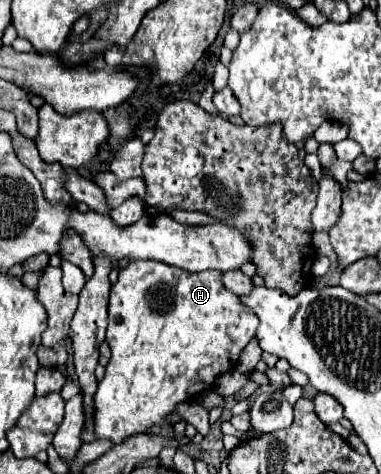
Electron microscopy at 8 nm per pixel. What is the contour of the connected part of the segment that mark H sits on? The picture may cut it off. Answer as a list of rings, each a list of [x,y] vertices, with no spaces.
[[[130,261],[130,265],[126,269],[120,271],[116,285],[110,291],[110,305],[108,305],[108,329],[106,329],[106,343],[112,349],[112,357],[110,363],[106,367],[106,375],[104,379],[98,383],[98,391],[94,395],[94,407],[96,407],[96,435],[98,439],[112,439],[114,443],[124,441],[126,437],[134,435],[134,433],[158,433],[158,435],[168,435],[172,437],[166,429],[160,429],[160,425],[166,425],[166,415],[172,413],[172,409],[182,403],[182,401],[192,401],[200,391],[206,391],[212,387],[216,375],[226,373],[230,369],[236,367],[236,361],[242,353],[242,349],[248,345],[248,341],[254,337],[256,329],[258,329],[258,317],[254,317],[254,313],[250,313],[250,309],[246,309],[242,305],[242,301],[230,293],[224,285],[222,285],[222,275],[218,271],[202,271],[202,273],[182,273],[182,269],[174,269],[172,265],[158,265],[158,261]]]

